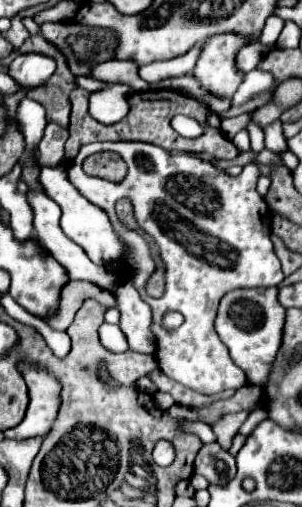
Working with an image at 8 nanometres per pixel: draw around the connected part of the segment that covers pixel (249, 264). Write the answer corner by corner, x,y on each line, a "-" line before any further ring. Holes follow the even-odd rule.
91,142
85,144
79,154
67,164
69,182
91,204
107,212
115,232
123,236
123,224
115,216
115,202
129,198
139,228
147,232
157,244
159,258
165,264
165,294
163,298
151,298
145,292
145,278
139,272
129,272
125,258
121,262
121,278
129,278
137,288
143,302
151,306
153,324
151,332
157,340
155,358
161,372
201,394
219,394
223,390
237,390
247,384
243,370
239,370
229,358
227,346
215,332
215,312
219,298
233,288
257,288
279,286
283,280
281,262
273,252
269,208
255,190
259,170
255,164
247,164
239,176
231,176
225,170
213,166
195,154
169,154
167,150
147,142
-
99,150
117,152
127,164
127,176
121,182
109,182
103,178
87,176
81,168
81,160
-
167,310
183,312
183,328
165,332
161,328
161,316

